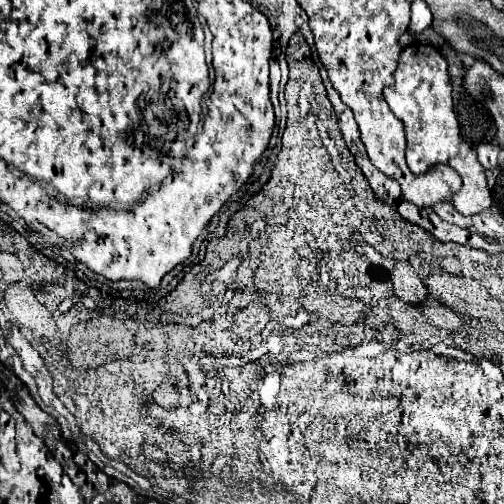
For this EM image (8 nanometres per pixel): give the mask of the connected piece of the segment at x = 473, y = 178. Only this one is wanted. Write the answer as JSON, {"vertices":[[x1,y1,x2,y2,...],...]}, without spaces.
{"vertices":[[470,150,464,158,454,156,450,158,450,168,454,168,462,178,462,188,458,190,456,198,452,198,452,206,456,212,464,216,474,216,492,206,490,190,486,184,484,168,480,166,476,152]]}

